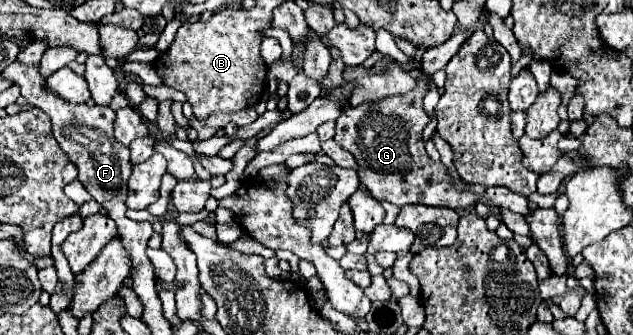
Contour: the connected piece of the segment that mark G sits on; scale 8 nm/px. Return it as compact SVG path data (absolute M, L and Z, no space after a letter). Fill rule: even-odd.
M422 72L414 90L402 96L388 96L386 100L366 102L360 106L346 106L346 112L336 120L334 140L358 160L358 178L378 202L386 200L396 206L426 204L446 206L452 210L474 206L480 196L468 190L458 190L444 164L436 164L424 150L422 130L430 116L422 108L428 92L430 74Z

